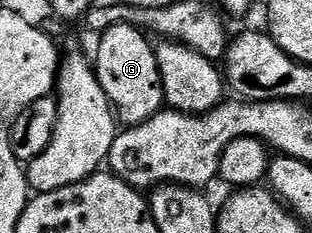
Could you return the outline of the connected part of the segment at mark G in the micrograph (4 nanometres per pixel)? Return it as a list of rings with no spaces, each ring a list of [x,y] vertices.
[[[126,23],[115,25],[100,32],[97,43],[95,70],[103,93],[107,93],[113,114],[125,127],[134,127],[155,117],[165,107],[165,94],[159,77],[157,52],[154,44],[148,43],[146,32]]]

